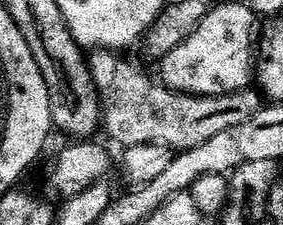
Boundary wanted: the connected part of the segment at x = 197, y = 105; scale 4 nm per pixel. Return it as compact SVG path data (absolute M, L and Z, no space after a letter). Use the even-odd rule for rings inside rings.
M108 49L88 56L91 77L97 83L101 99L103 127L113 139L125 143L126 148L158 144L170 149L196 148L219 136L224 130L237 127L250 114L248 94L196 97L158 87L149 75L131 67L120 54ZM157 87L159 89L157 89Z

